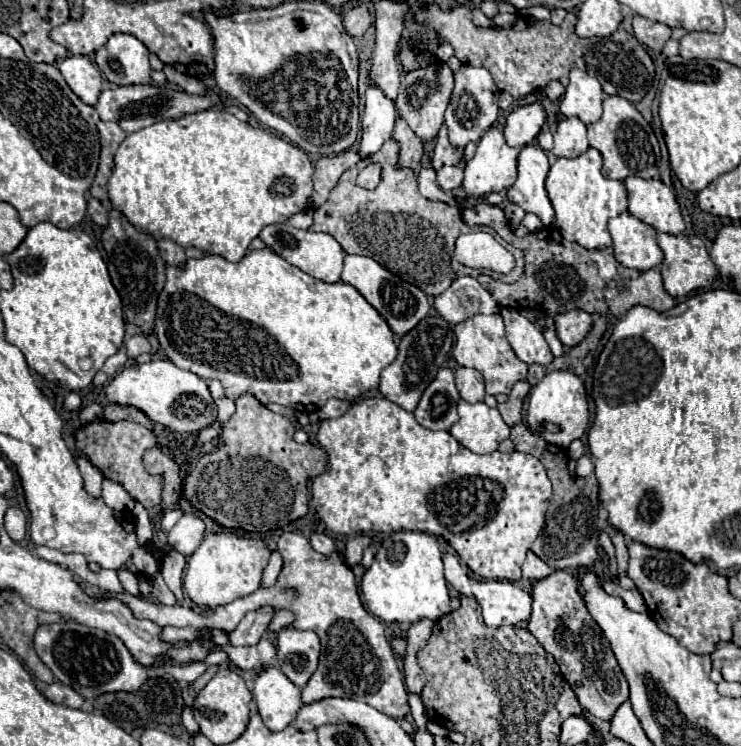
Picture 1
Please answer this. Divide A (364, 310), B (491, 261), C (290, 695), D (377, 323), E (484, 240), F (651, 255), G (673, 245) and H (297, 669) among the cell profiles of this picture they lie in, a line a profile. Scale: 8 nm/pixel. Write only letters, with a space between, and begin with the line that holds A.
A D
B E
C
F
G
H

